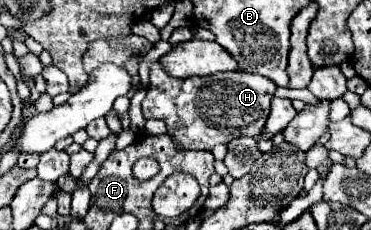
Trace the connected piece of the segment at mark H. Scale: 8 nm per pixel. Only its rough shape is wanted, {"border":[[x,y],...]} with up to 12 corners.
{"border":[[151,67],[145,119],[181,149],[259,137],[277,85]]}

